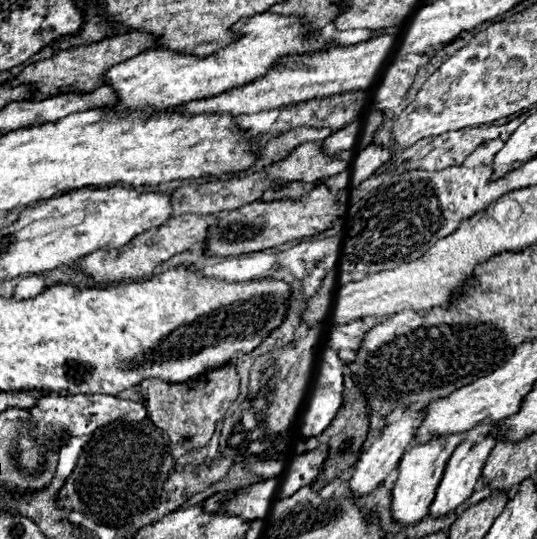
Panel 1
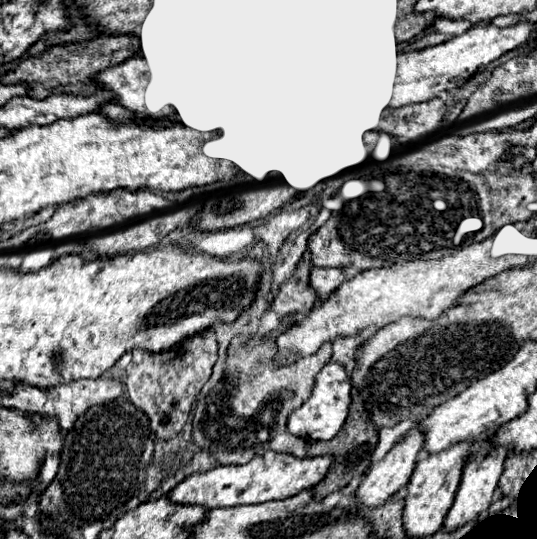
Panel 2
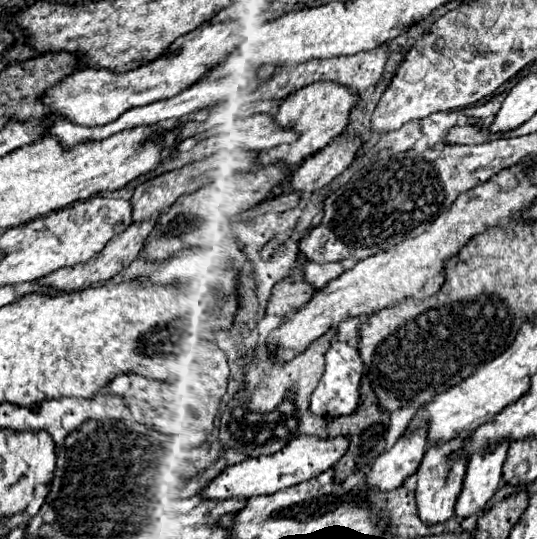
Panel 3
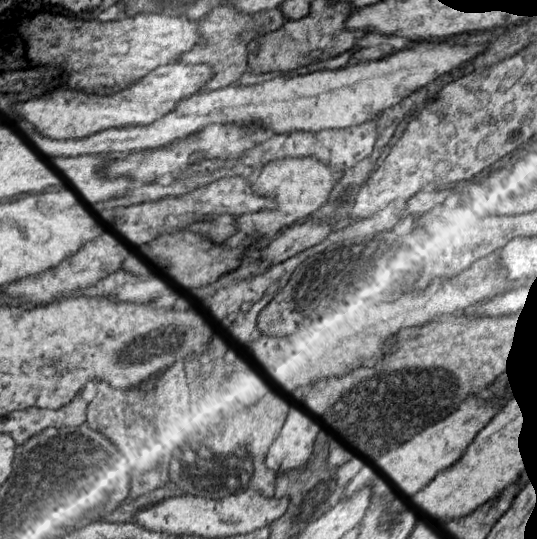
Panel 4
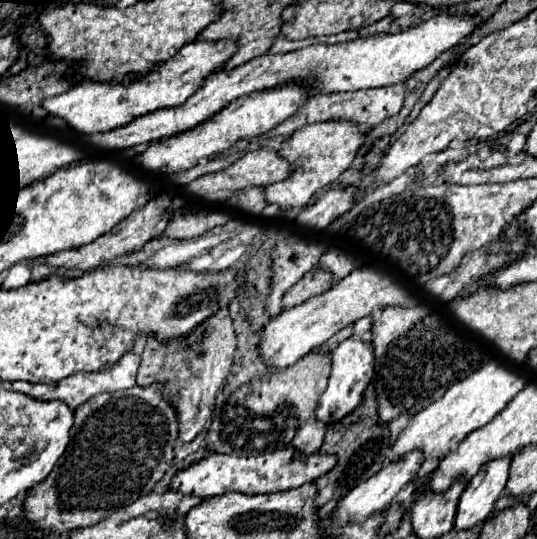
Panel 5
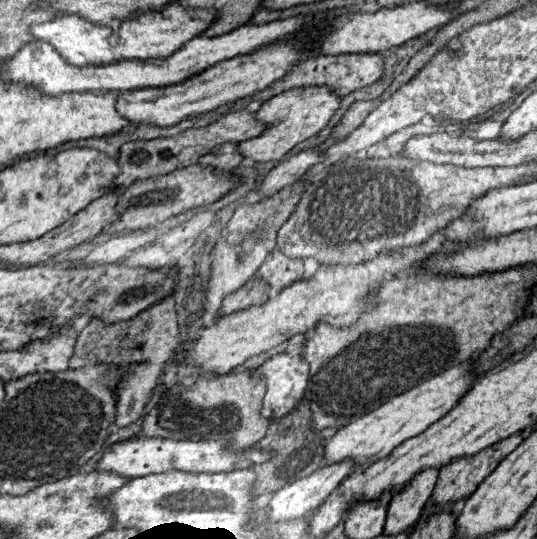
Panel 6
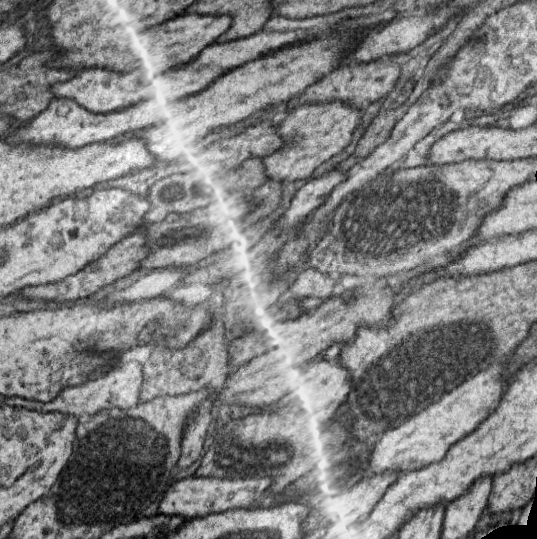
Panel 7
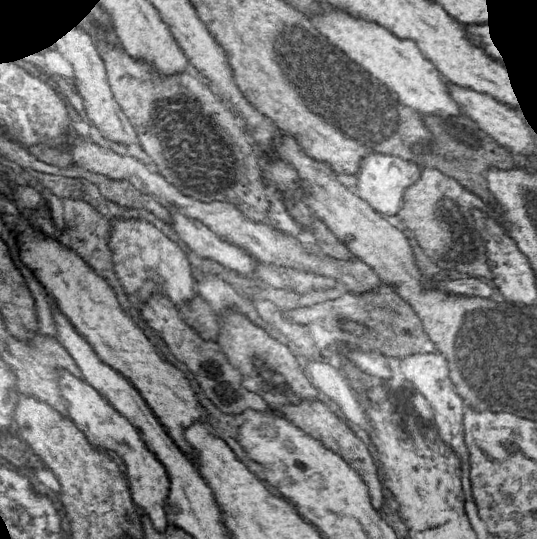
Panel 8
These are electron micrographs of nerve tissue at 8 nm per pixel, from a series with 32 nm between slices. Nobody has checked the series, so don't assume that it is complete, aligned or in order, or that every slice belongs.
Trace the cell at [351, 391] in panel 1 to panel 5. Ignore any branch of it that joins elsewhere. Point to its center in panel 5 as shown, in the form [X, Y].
[362, 449]

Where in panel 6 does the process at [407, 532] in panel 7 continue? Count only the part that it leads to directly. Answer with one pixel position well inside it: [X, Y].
[365, 523]

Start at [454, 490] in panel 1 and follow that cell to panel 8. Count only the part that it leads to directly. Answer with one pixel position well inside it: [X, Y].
[469, 6]

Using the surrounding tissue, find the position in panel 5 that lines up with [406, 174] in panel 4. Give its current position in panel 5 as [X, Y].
[436, 131]

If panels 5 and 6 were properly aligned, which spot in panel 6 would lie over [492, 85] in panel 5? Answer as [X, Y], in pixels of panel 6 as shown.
[471, 75]

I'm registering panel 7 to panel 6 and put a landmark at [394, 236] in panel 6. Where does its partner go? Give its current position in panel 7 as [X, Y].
[433, 241]

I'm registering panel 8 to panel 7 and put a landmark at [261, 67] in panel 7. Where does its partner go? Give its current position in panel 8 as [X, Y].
[89, 326]

